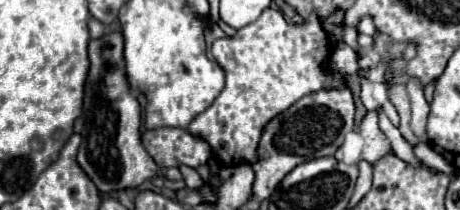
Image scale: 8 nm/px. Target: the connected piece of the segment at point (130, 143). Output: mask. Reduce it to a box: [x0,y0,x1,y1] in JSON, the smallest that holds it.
[77,30,179,194]

